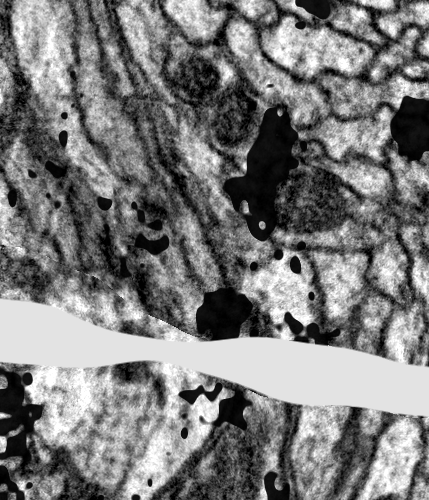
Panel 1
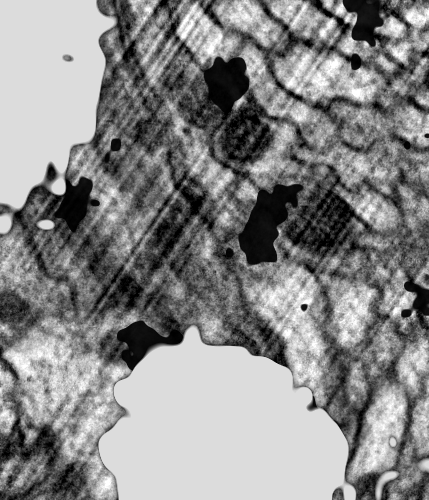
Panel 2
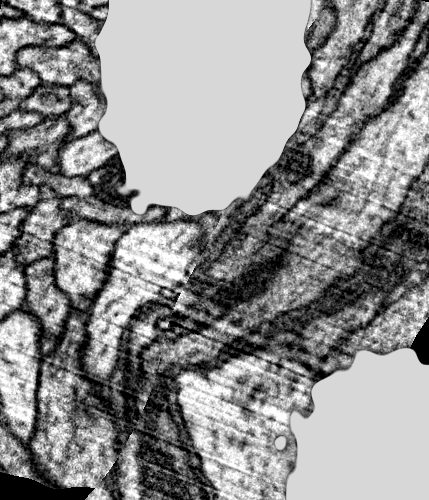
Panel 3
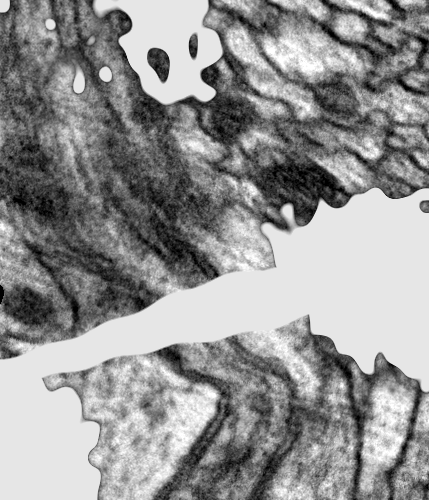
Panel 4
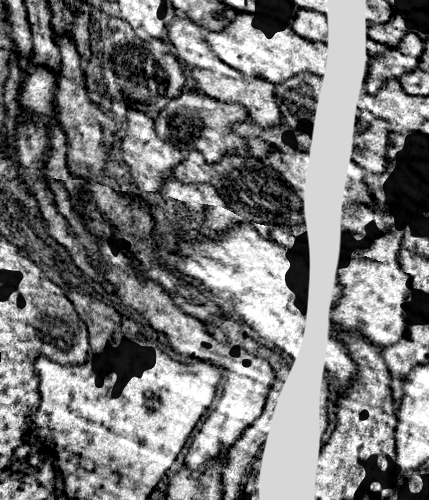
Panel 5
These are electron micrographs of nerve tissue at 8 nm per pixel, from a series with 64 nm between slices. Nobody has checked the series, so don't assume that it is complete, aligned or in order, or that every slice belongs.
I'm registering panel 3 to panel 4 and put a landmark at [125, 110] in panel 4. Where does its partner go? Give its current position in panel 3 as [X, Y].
[318, 166]

